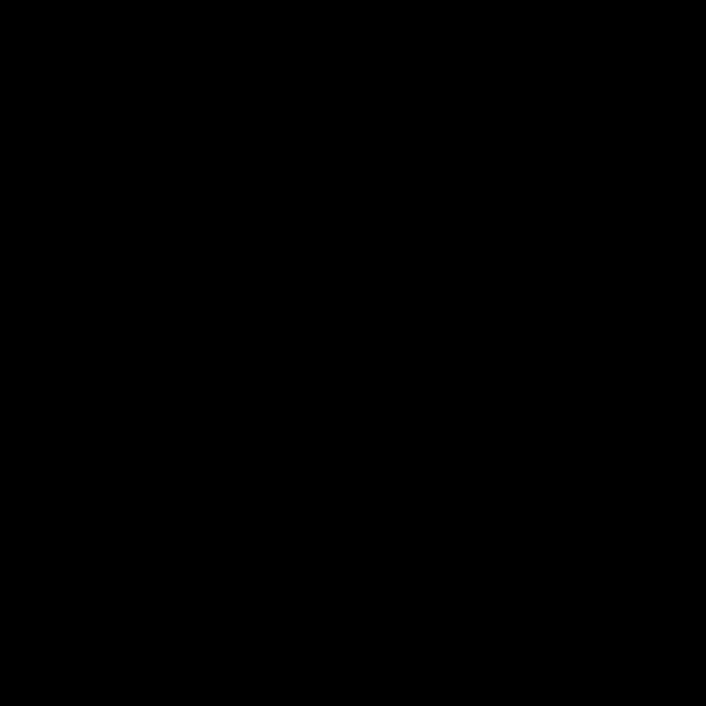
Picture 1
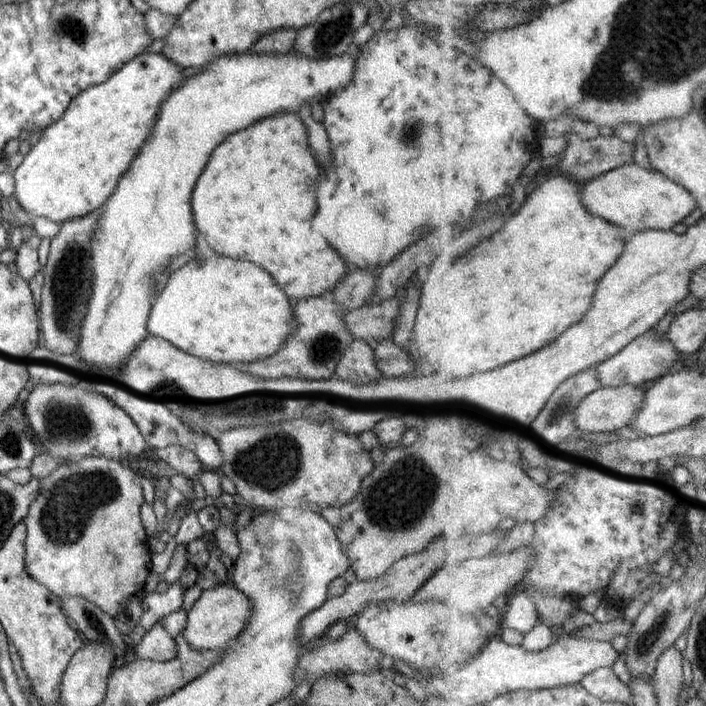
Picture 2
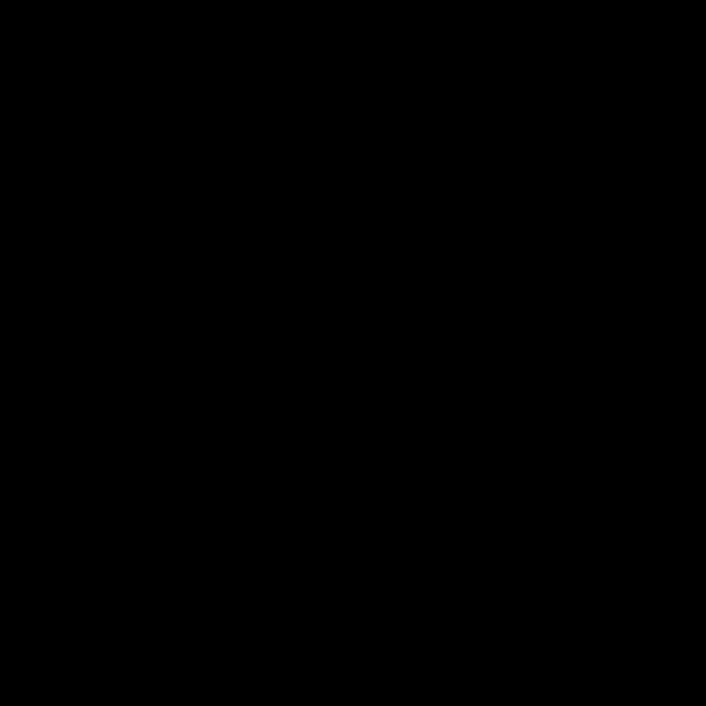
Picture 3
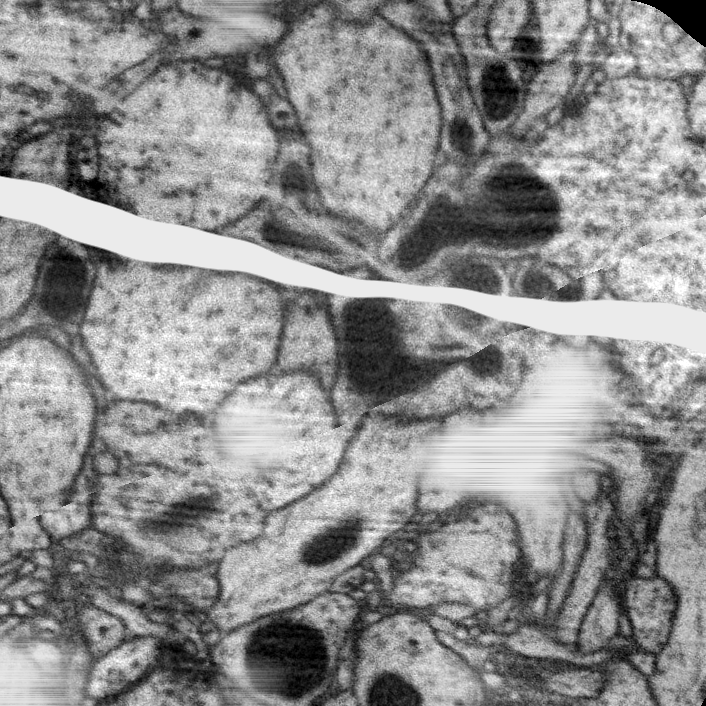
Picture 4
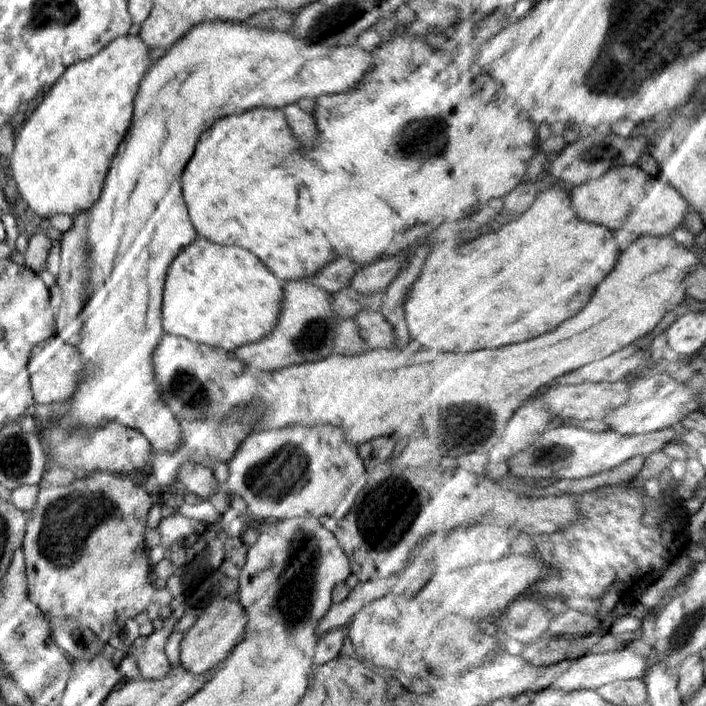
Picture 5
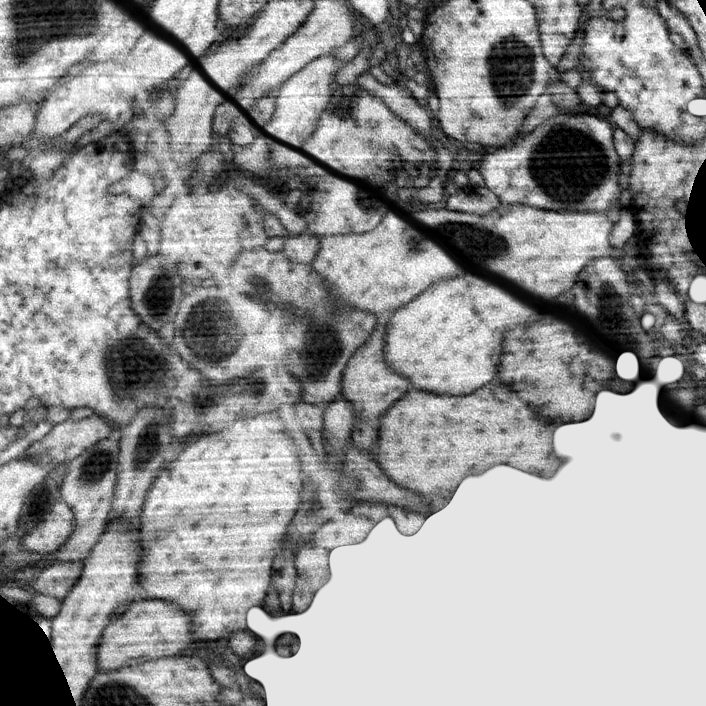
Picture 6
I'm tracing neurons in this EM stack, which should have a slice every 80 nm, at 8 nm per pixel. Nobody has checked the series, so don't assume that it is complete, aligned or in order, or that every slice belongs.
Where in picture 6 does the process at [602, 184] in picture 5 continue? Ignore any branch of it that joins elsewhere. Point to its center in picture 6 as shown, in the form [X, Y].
[147, 630]

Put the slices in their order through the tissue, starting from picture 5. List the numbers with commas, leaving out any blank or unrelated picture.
5, 2, 6, 4

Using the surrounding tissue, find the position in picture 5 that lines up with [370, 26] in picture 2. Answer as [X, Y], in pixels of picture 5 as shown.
[379, 33]

